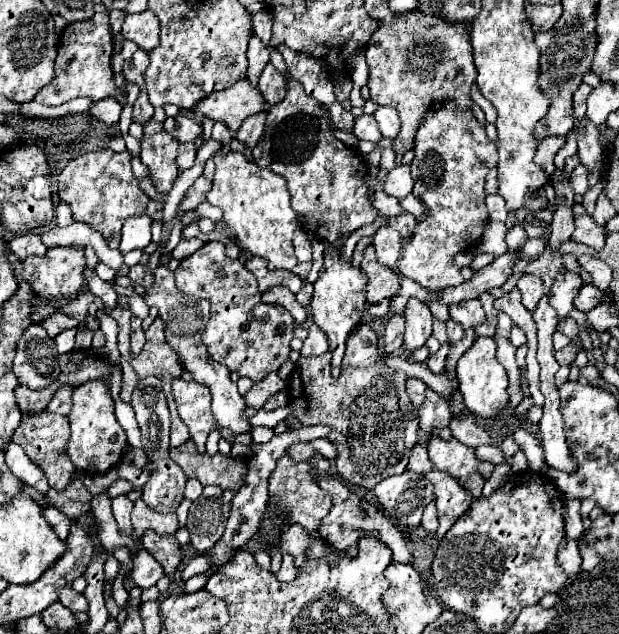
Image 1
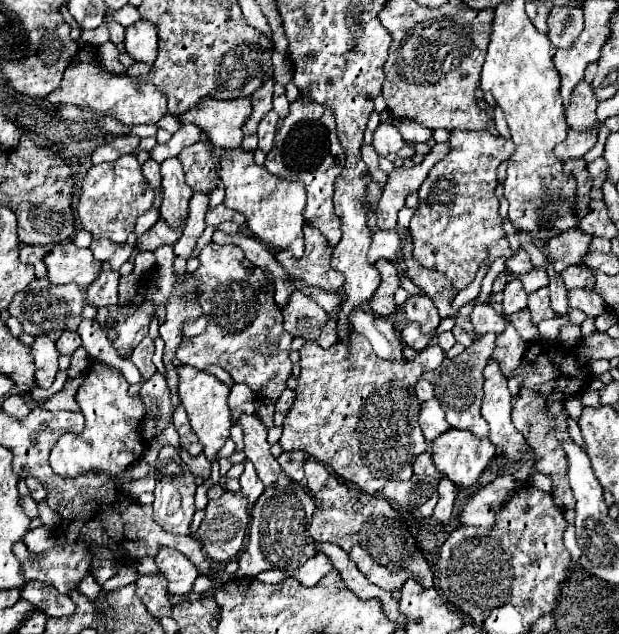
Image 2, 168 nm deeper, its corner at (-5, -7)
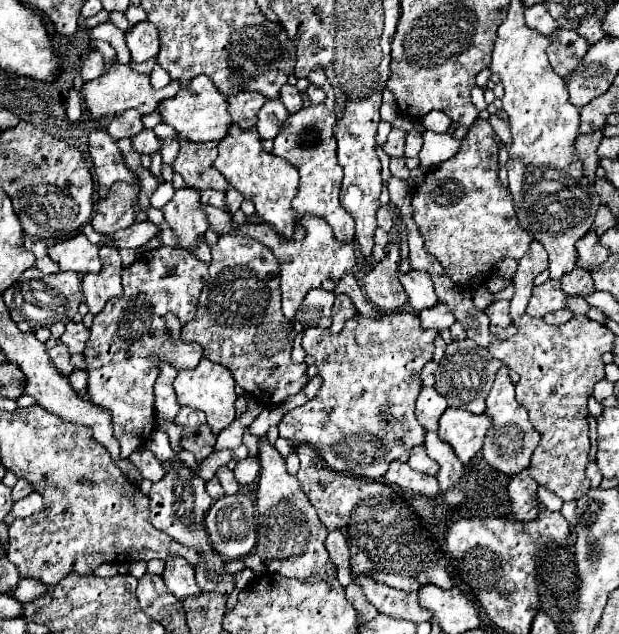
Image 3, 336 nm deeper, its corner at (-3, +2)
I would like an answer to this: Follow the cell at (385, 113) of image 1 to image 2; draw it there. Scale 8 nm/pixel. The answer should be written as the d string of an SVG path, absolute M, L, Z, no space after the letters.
M397 118L397 120L393 120L393 126L401 132L401 136L403 136L403 140L407 144L411 144L411 142L427 142L431 138L431 130L425 130L423 126L417 126L417 122L413 122L413 120Z

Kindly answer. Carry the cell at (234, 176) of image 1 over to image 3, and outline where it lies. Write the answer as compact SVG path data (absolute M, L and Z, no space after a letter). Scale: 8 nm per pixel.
M231 125L227 131L227 137L219 141L219 155L213 163L217 171L223 173L223 177L229 181L231 187L241 191L247 201L253 201L257 209L257 217L275 229L277 233L291 239L295 233L295 209L291 205L293 197L297 195L299 187L299 173L293 165L287 165L287 161L275 157L273 153L263 151L261 137L257 129L241 129L239 125Z

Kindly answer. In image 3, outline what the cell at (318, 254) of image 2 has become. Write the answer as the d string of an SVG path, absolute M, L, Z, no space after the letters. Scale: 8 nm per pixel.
M307 215L307 217L301 219L301 222L302 225L305 225L305 229L307 229L307 235L305 235L303 241L283 239L281 235L273 233L273 227L267 225L267 223L245 223L245 225L233 223L233 229L239 229L243 235L249 235L249 237L261 241L263 245L267 245L275 253L275 257L277 257L280 265L281 309L289 319L297 313L309 289L333 291L337 281L343 277L343 273L351 271L353 265L357 263L355 247L351 243L335 241L331 227L323 219Z

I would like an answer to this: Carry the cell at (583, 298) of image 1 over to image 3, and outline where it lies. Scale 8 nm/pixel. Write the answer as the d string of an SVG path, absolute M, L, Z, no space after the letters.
M575 267L573 271L565 273L561 277L561 287L567 295L581 295L581 297L593 293L593 289L595 289L589 271L583 267Z

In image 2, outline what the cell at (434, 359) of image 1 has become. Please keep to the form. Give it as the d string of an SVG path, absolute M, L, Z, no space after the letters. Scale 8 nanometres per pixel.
M353 332L347 348L341 346L341 342L335 342L329 352L321 352L319 346L309 340L299 354L301 374L297 378L297 398L285 416L279 440L283 450L305 450L309 456L331 466L337 476L357 484L367 494L379 494L389 480L409 480L413 476L413 458L427 450L427 440L423 438L417 421L420 402L415 394L415 382L425 370L439 368L445 360L445 352L439 346L431 346L421 350L411 362L389 362L375 356L369 342Z

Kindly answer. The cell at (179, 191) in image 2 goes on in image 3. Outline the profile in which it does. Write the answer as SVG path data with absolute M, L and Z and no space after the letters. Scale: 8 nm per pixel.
M175 191L175 197L161 211L165 213L165 221L177 237L177 247L193 251L197 241L207 231L207 217L199 207L199 191Z

